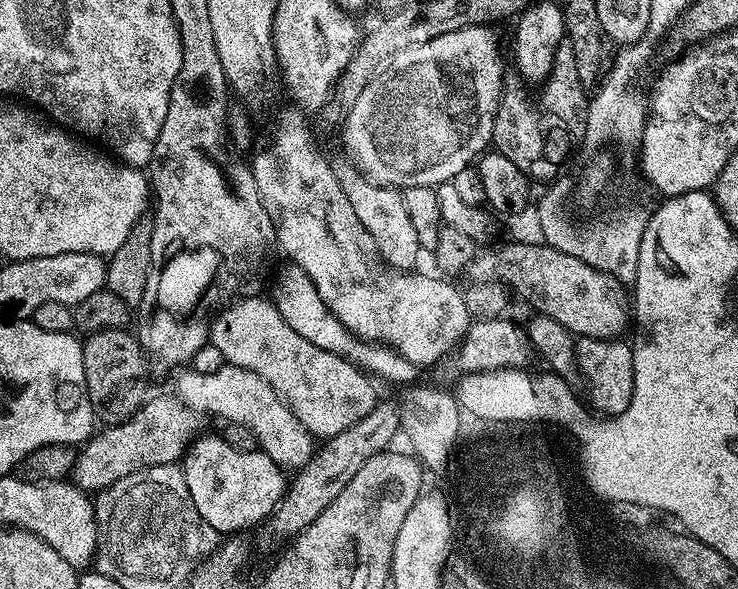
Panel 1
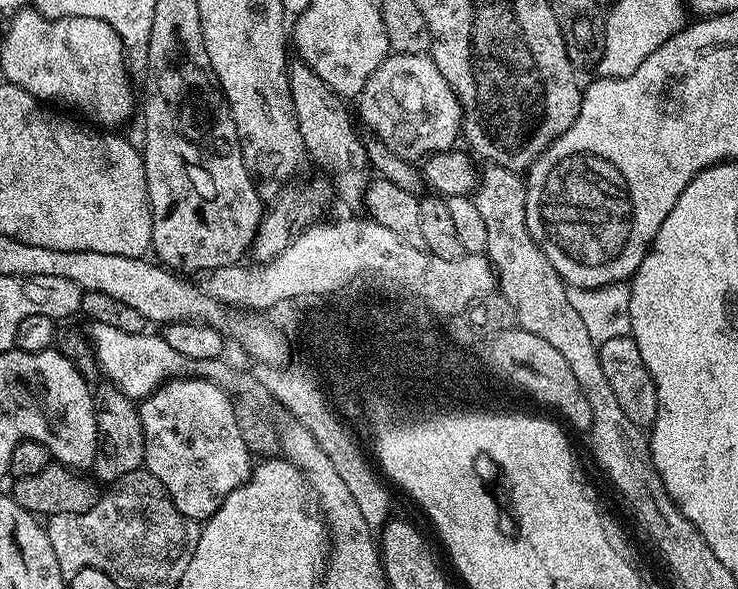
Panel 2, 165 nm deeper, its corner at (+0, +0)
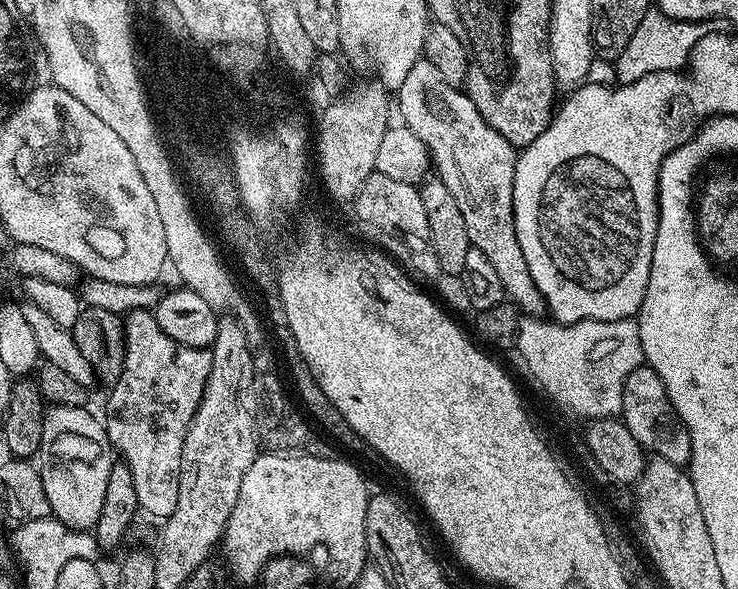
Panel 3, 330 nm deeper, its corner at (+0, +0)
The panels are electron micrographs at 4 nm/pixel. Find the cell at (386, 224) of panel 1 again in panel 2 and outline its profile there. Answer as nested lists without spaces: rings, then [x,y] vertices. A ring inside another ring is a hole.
[[[296,62],[288,69],[290,82],[290,98],[294,98],[294,114],[298,118],[298,130],[304,139],[304,150],[327,168],[327,175],[334,181],[334,192],[344,204],[352,208],[360,208],[370,183],[370,165],[364,149],[362,136],[352,126],[352,118],[348,114],[345,101],[310,66]]]

